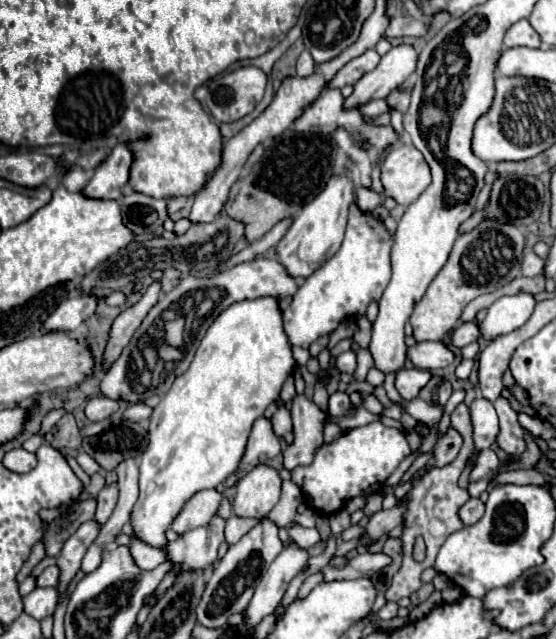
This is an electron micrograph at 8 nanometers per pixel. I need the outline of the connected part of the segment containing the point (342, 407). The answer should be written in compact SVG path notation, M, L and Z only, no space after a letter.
M336 391L332 397L330 397L330 415L350 415L350 413L354 413L352 409L350 409L350 399L348 399L348 395L346 393L342 393L342 391Z

